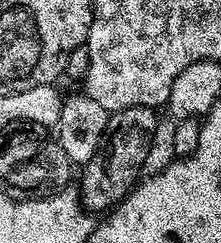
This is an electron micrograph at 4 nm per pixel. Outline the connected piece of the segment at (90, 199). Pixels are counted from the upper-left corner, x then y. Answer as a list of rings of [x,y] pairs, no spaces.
[[[131,106],[110,115],[109,130],[100,152],[94,154],[79,172],[81,204],[90,213],[108,213],[133,191],[146,167],[158,119],[158,113],[154,109],[143,106]]]

